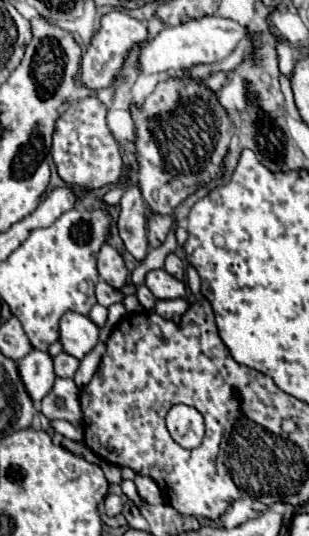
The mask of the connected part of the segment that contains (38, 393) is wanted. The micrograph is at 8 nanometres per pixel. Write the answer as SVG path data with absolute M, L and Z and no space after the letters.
M33 350L29 356L17 362L17 370L21 376L21 382L25 384L25 390L33 398L33 402L41 402L51 390L55 382L53 374L53 360L47 352Z

